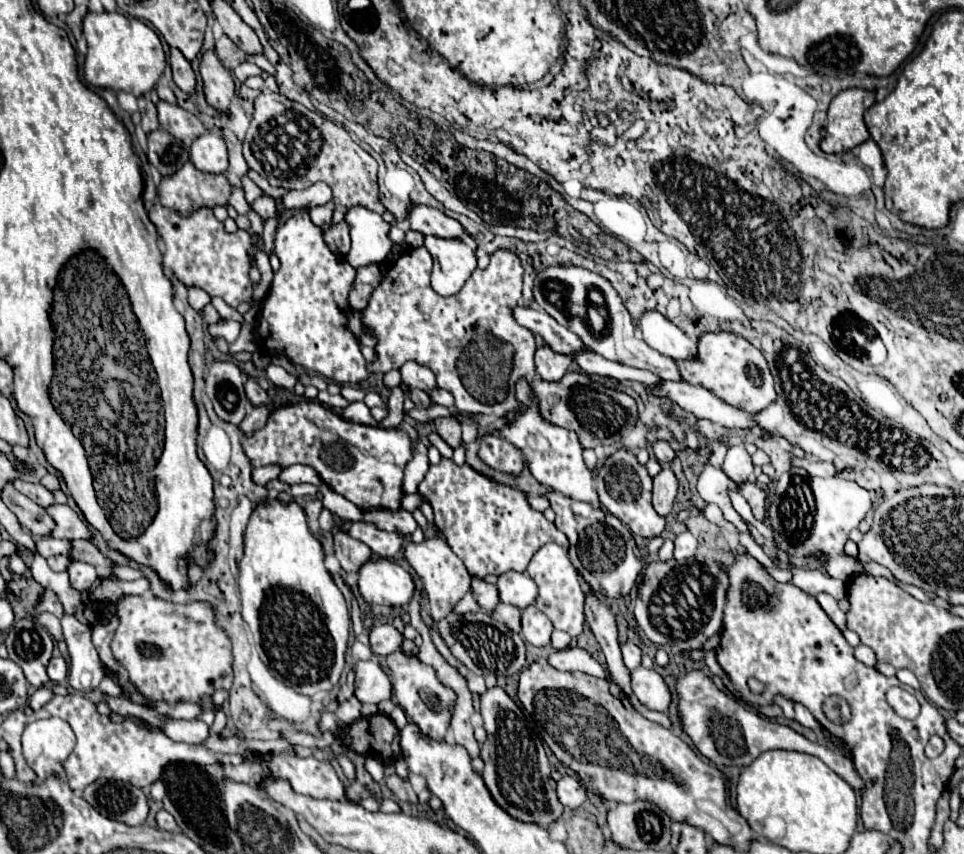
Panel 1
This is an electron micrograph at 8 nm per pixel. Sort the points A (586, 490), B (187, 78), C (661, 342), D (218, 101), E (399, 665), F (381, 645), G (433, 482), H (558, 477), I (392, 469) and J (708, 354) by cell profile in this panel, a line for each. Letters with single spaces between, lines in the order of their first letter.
A H
B
C
D
E
F
G
I
J

